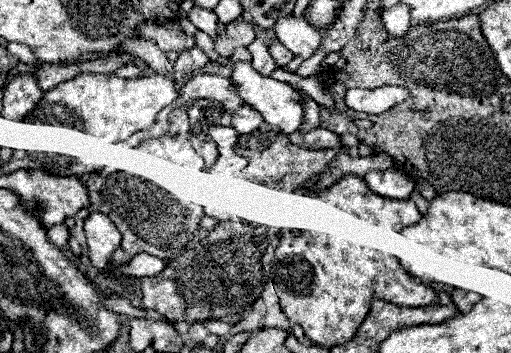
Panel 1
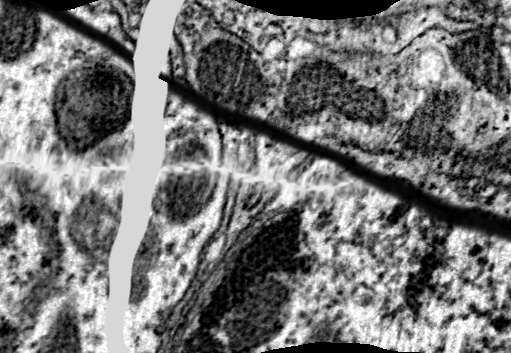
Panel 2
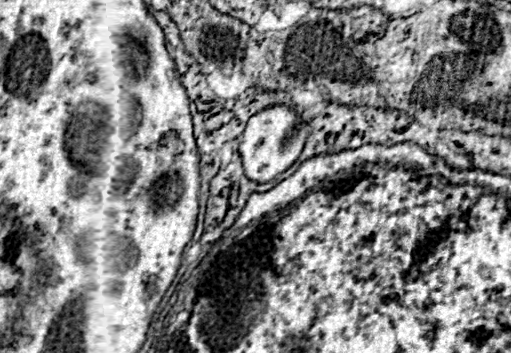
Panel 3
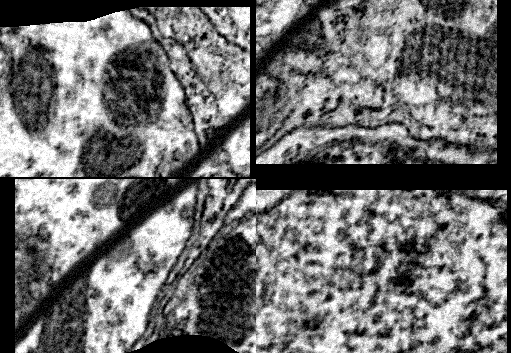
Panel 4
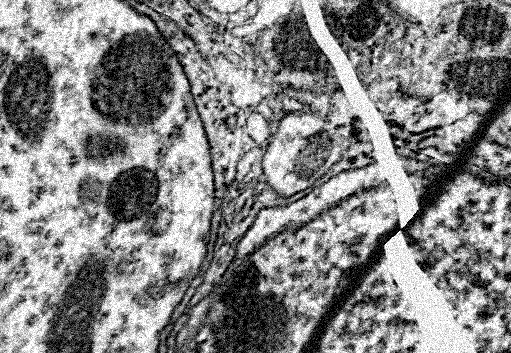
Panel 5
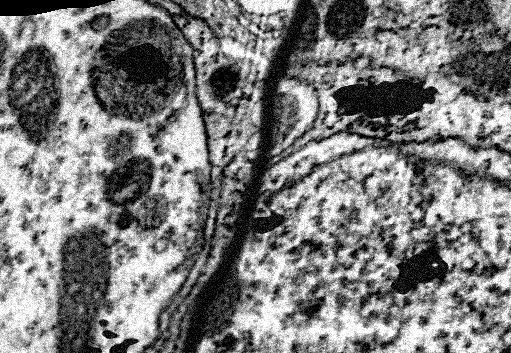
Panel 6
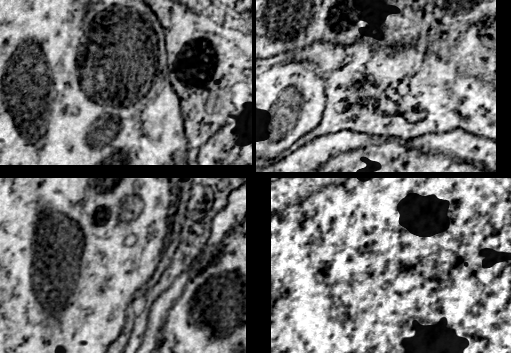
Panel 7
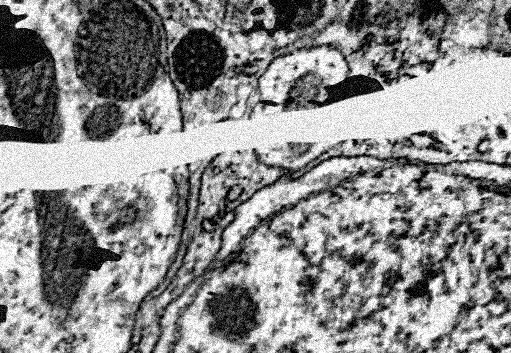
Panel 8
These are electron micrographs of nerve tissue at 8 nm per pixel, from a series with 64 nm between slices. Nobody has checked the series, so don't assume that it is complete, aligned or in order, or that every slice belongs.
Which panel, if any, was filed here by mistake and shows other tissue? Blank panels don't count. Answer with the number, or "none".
1

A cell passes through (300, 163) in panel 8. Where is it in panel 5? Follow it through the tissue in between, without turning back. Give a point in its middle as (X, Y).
(301, 154)

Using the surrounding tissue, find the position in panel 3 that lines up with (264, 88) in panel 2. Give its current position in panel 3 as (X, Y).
(259, 62)

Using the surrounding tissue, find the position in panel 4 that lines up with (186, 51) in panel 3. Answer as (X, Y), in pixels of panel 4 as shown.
(194, 80)

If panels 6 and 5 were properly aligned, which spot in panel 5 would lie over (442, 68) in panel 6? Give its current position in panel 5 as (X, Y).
(459, 75)

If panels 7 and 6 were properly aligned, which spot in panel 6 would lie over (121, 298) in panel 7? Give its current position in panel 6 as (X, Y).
(149, 302)

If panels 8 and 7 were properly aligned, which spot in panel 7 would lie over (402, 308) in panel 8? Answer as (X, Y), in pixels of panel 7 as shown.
(415, 293)

